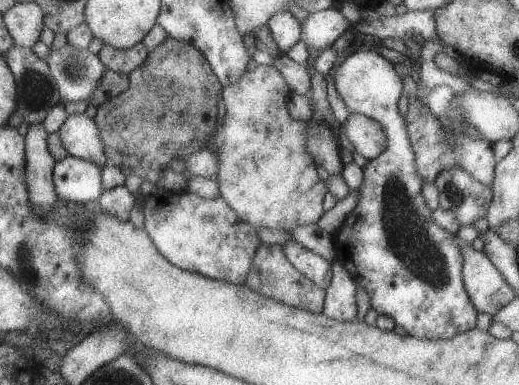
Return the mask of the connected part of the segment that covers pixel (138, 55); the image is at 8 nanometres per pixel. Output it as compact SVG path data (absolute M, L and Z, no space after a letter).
M143 42L136 44L129 49L112 48L109 44L103 44L101 50L97 54L107 70L129 76L129 74L144 64L149 51Z

